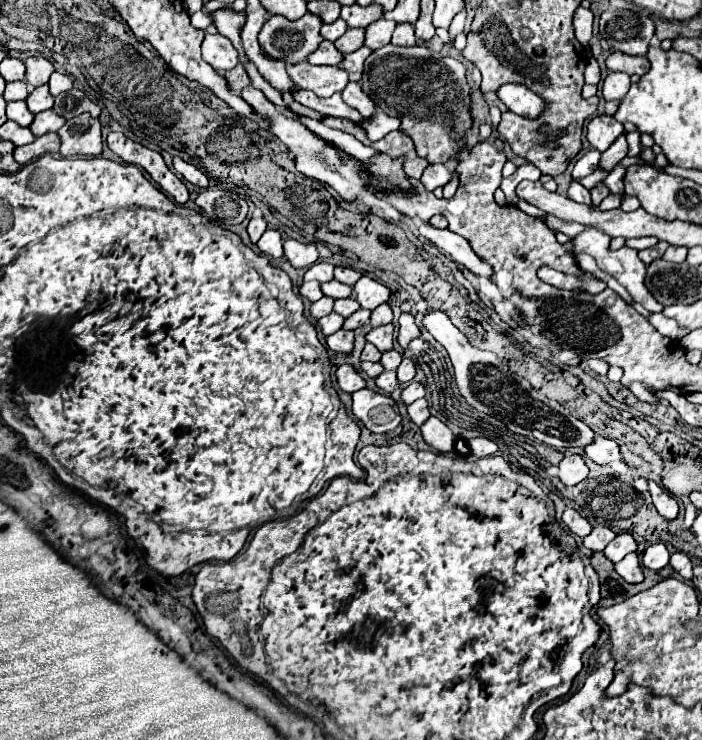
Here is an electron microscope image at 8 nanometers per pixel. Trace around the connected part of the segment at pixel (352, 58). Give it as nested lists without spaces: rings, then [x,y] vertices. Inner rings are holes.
[[[362,46],[358,48],[356,52],[352,54],[346,54],[344,60],[340,62],[340,66],[348,72],[348,74],[354,74],[354,72],[362,72],[364,70],[364,60],[372,54],[372,50],[368,46]]]

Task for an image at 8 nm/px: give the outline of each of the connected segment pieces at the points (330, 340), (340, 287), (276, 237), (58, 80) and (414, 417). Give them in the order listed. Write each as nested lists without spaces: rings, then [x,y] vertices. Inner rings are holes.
[[[340,328],[336,334],[330,334],[330,336],[326,338],[326,344],[328,344],[328,348],[334,350],[334,352],[350,354],[352,348],[354,348],[354,332]]]
[[[330,280],[322,284],[322,292],[330,298],[348,298],[352,294],[352,288],[346,284],[340,284],[338,280]]]
[[[266,230],[262,234],[262,238],[256,242],[256,246],[260,248],[260,252],[272,256],[272,258],[280,258],[282,256],[282,238],[278,230]]]
[[[54,72],[54,74],[50,76],[50,82],[48,82],[48,86],[50,86],[50,94],[52,94],[52,96],[58,96],[58,94],[62,94],[62,92],[68,92],[68,90],[72,88],[72,78],[70,78],[68,74]]]
[[[420,398],[420,400],[416,400],[416,402],[412,402],[412,404],[408,406],[408,418],[410,418],[416,426],[422,426],[422,424],[430,418],[428,404],[426,404],[424,398]]]

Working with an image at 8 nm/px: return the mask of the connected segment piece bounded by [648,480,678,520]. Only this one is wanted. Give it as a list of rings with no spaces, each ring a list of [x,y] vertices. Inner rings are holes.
[[[648,480],[648,490],[652,496],[652,504],[658,510],[660,516],[666,520],[672,520],[678,516],[678,502],[674,496],[670,496],[664,488],[660,487],[654,480]]]

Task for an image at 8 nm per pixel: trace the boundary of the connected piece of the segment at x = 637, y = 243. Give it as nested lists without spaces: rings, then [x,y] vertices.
[[[632,238],[632,240],[626,240],[626,246],[628,248],[634,248],[634,250],[644,250],[644,248],[652,248],[658,244],[658,238]]]

